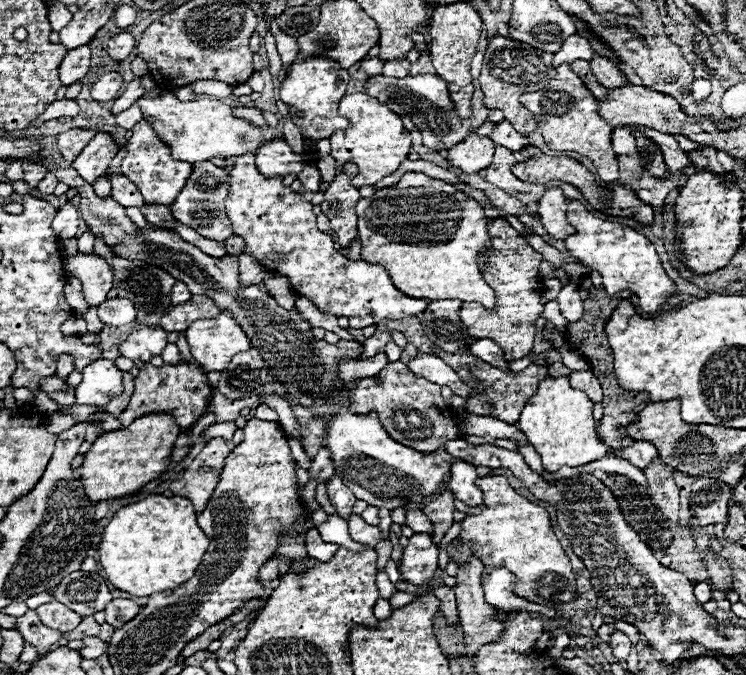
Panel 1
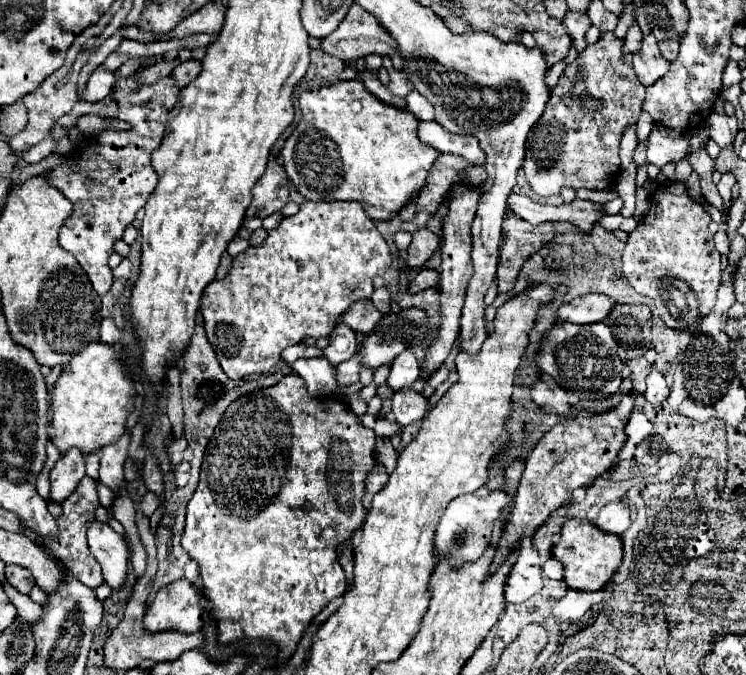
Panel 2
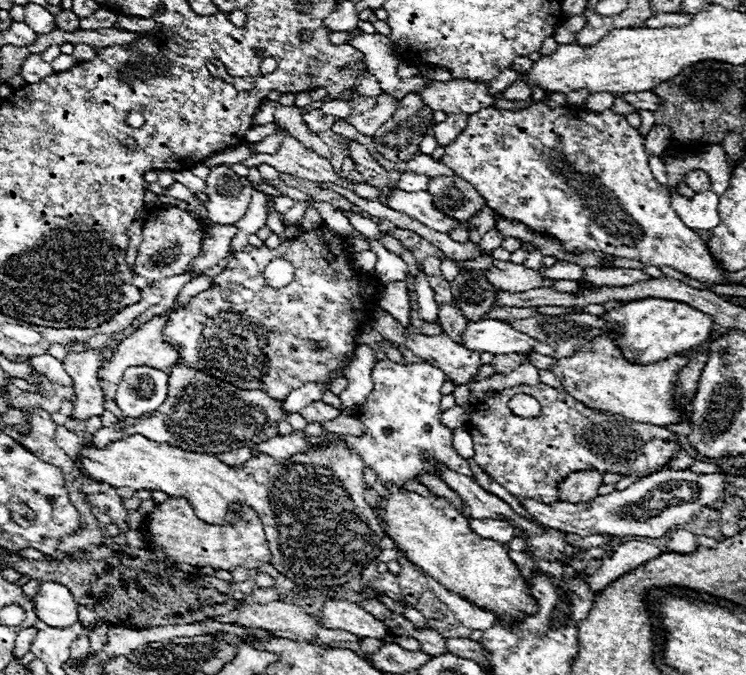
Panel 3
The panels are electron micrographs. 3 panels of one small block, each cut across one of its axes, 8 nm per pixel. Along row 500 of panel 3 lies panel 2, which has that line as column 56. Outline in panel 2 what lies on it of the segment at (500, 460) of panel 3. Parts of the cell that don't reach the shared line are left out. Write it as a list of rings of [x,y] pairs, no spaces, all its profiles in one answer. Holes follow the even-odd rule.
[[[84,476],[80,480],[80,484],[76,486],[76,490],[62,502],[62,516],[56,520],[58,522],[58,528],[60,528],[60,536],[50,540],[46,538],[46,546],[52,550],[52,554],[56,558],[60,558],[68,570],[80,578],[82,584],[90,586],[90,588],[98,588],[104,578],[102,578],[102,572],[100,572],[100,566],[98,562],[92,558],[90,550],[88,550],[88,542],[86,542],[86,524],[94,518],[94,510],[98,508],[98,494],[96,494],[96,482],[88,476]]]

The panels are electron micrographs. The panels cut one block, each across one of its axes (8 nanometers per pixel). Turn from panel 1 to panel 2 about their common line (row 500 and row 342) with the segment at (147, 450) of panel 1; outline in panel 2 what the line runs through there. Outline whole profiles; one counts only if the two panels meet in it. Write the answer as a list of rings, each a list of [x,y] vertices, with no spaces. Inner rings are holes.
[[[102,342],[88,344],[62,368],[62,374],[50,392],[52,444],[60,454],[78,448],[84,456],[114,444],[124,434],[126,418],[134,408],[134,396],[136,390],[132,380],[124,374],[120,352]]]

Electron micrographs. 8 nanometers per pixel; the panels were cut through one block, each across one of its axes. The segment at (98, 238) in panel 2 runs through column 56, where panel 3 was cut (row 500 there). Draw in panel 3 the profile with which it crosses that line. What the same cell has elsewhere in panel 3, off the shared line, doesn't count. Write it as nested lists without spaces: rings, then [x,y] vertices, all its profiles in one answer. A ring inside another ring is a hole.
[[[170,496],[166,502],[156,504],[154,510],[144,518],[142,530],[150,532],[152,544],[164,550],[168,556],[164,564],[168,568],[176,568],[176,564],[192,564],[198,568],[212,566],[214,570],[226,572],[232,572],[240,566],[246,570],[256,570],[262,564],[268,564],[272,558],[264,538],[262,522],[250,506],[240,506],[234,524],[208,524],[194,514],[186,498]]]

